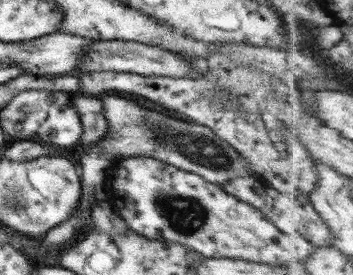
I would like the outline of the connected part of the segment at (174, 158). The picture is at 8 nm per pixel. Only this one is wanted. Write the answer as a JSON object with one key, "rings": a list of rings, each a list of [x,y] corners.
{"rings":[[[104,94],[98,96],[98,99],[102,105],[101,111],[104,114],[107,127],[100,140],[90,145],[85,151],[80,150],[82,156],[78,158],[78,164],[75,165],[78,169],[82,197],[86,196],[89,199],[93,199],[92,189],[98,185],[98,182],[103,181],[103,176],[106,174],[108,168],[110,168],[110,165],[119,159],[126,159],[127,156],[150,157],[158,161],[163,161],[165,164],[175,167],[178,170],[196,174],[196,176],[200,176],[204,181],[218,185],[219,187],[239,177],[257,178],[259,181],[270,179],[266,175],[258,178],[258,175],[255,175],[254,171],[250,169],[248,160],[240,156],[225,140],[218,138],[207,126],[190,122],[189,120],[183,121],[154,110],[146,109],[142,105],[138,105],[135,101],[124,99],[118,95]]]}

